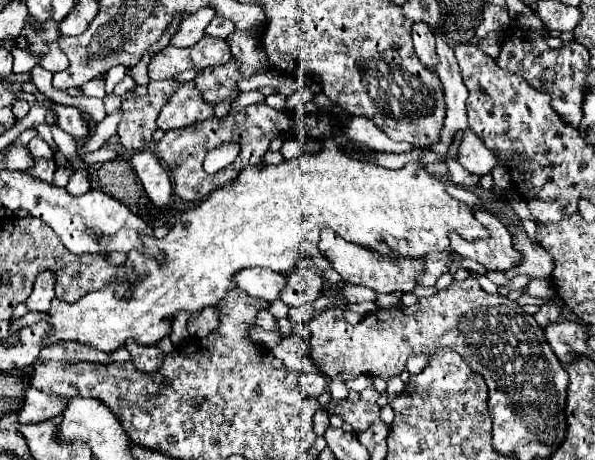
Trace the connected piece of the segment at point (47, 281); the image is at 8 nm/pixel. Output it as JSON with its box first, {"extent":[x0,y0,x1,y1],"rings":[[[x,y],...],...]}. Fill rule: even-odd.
{"extent":[26,272,54,310],"rings":[[[40,272],[36,282],[34,282],[34,290],[26,300],[28,310],[48,310],[50,308],[50,300],[54,298],[54,274],[52,272]]]}

